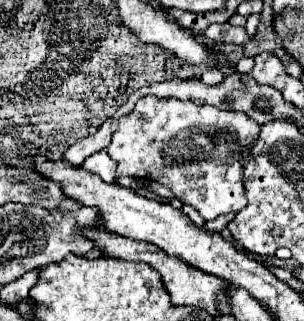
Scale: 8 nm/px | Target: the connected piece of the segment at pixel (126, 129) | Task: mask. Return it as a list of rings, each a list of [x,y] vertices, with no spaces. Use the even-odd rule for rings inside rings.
[[[144,96],[136,102],[130,114],[120,118],[108,154],[118,164],[118,176],[160,182],[170,188],[182,204],[196,208],[204,220],[214,220],[220,214],[238,212],[246,206],[242,160],[250,154],[256,132],[260,132],[260,124],[250,120],[244,112],[224,112],[174,98]],[[198,136],[222,136],[222,150],[214,146],[210,158],[202,156],[200,146],[196,144]]]

